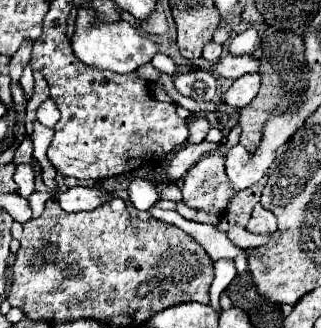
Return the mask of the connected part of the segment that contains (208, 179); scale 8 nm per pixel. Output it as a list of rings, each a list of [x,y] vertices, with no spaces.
[[[237,124],[223,140],[223,148],[219,148],[219,152],[213,152],[211,156],[199,160],[199,164],[187,172],[181,188],[183,202],[187,206],[207,212],[223,212],[235,198],[237,192],[231,188],[231,184],[227,184],[225,176],[225,152],[239,142],[239,136],[241,126]]]

